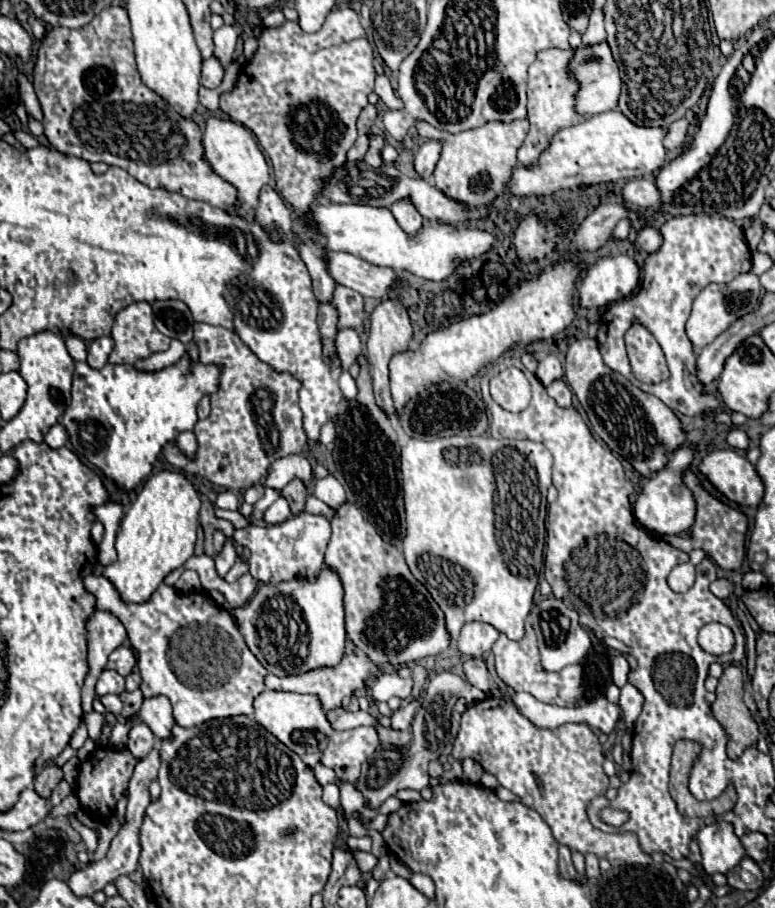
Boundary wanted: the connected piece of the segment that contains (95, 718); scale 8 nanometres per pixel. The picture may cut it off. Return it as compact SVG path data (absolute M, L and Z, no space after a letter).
M91 712L85 716L85 722L87 722L87 730L89 730L89 738L91 740L97 740L99 738L99 732L101 728L105 726L105 716L99 714L99 712Z

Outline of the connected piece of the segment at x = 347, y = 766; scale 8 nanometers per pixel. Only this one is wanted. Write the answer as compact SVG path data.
M369 726L333 732L329 746L323 750L321 764L335 772L337 782L349 782L357 786L361 776L361 764L369 756L373 756L379 746L381 744L377 730Z

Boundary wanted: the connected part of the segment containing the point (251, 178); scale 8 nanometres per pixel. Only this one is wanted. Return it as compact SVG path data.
M211 116L203 134L203 156L209 162L211 170L237 190L237 202L233 212L239 216L249 216L257 208L261 188L269 184L269 166L257 146L255 136L241 124L235 124L221 116Z

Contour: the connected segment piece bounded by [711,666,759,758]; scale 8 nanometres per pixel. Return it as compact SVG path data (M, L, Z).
M727 666L723 670L723 676L719 678L719 686L717 686L717 700L711 704L711 710L713 710L715 720L725 728L729 758L739 758L743 754L743 750L757 744L759 730L757 730L755 720L751 718L751 712L747 710L747 706L743 702L743 674L737 666Z

